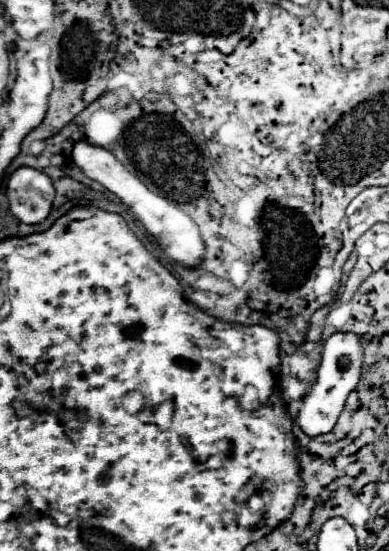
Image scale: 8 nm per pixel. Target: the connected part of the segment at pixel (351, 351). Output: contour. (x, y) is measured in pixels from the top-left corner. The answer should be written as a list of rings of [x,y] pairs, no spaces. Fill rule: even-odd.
[[[333,333],[325,341],[321,351],[321,363],[317,369],[317,379],[311,385],[307,397],[303,399],[303,405],[297,417],[297,423],[307,435],[315,437],[315,435],[329,433],[333,429],[335,421],[339,419],[339,413],[343,411],[347,395],[359,383],[361,367],[363,367],[363,347],[361,347],[361,339],[355,333]]]

